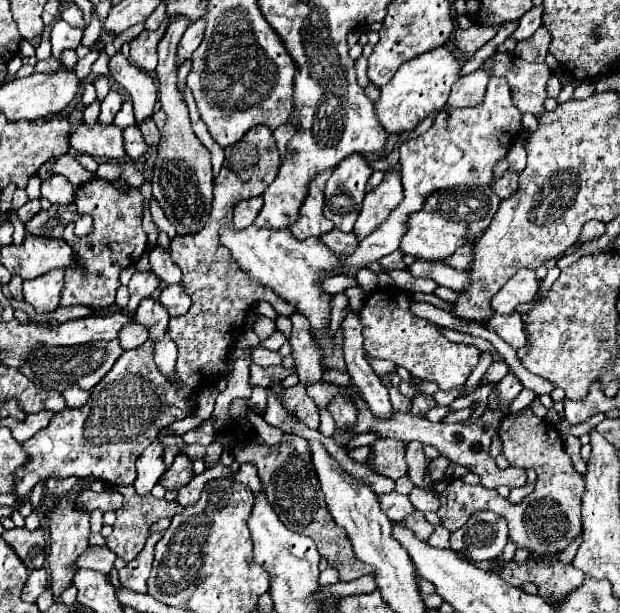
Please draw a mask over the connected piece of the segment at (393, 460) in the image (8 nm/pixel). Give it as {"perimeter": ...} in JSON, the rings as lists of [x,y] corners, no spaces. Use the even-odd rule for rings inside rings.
{"perimeter":[[[377,439],[369,447],[371,447],[371,453],[375,455],[373,459],[367,459],[367,465],[373,473],[379,473],[393,481],[407,475],[409,467],[405,461],[405,451],[401,451],[401,447],[399,447],[399,441]]]}

